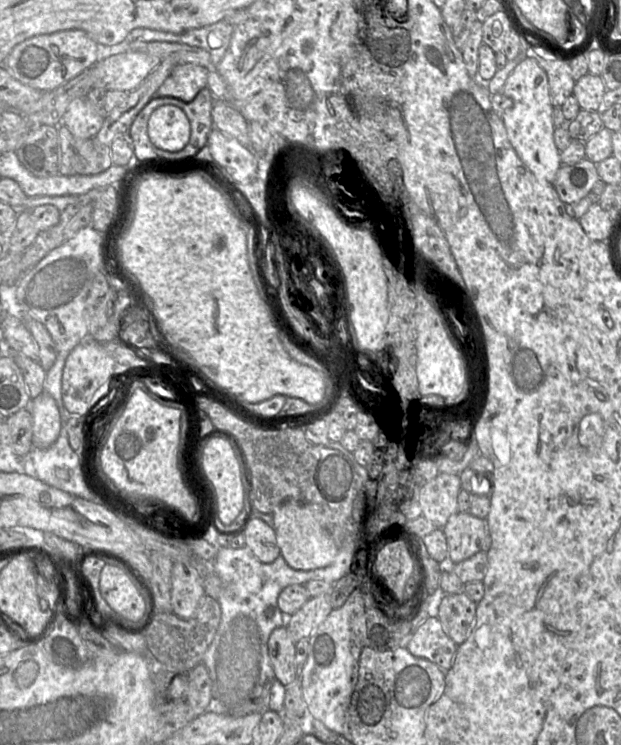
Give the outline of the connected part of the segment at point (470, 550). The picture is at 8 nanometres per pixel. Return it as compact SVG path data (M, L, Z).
M469 512L453 514L442 528L449 548L449 562L459 563L480 551L480 540L489 534L486 519Z

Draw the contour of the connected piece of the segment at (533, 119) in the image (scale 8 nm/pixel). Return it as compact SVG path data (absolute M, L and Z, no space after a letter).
M526 57L514 68L498 93L512 100L512 107L505 111L502 121L515 152L536 178L552 183L561 167L561 161L560 152L554 143L554 106L545 71L534 58Z

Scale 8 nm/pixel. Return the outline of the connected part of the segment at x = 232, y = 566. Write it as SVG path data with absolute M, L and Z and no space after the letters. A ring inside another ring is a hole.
M243 547L240 549L234 549L234 548L219 548L217 553L217 558L214 562L211 562L211 572L217 575L217 577L221 580L221 594L218 599L218 603L221 608L221 618L220 623L218 626L218 629L216 631L216 634L214 636L213 641L209 645L207 651L204 654L202 663L205 665L205 667L208 670L209 677L211 679L211 699L209 701L209 704L207 706L206 711L213 712L220 715L230 716L230 717L244 717L253 713L264 713L266 710L269 709L269 702L270 702L270 688L275 680L275 674L273 671L273 667L271 665L271 661L268 654L268 639L272 633L272 631L278 627L285 626L286 627L286 617L291 615L285 615L278 607L277 607L277 600L279 597L279 594L281 591L286 588L287 586L294 585L294 584L305 584L308 581L311 580L324 580L327 583L334 583L342 576L346 575L347 573L353 573L353 571L350 571L350 566L353 561L353 554L354 552L347 552L347 551L339 551L334 558L334 560L327 566L316 568L313 570L295 570L292 569L285 561L285 559L280 555L274 562L270 564L262 563L260 562L252 553L252 551L248 547ZM268 607L275 607L275 613L274 615L269 618L266 613L265 609Z

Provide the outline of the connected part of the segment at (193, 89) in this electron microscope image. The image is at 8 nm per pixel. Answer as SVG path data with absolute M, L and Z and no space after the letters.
M194 64L175 65L155 97L172 97L183 102L191 102L203 88L207 87L209 69L213 68Z

